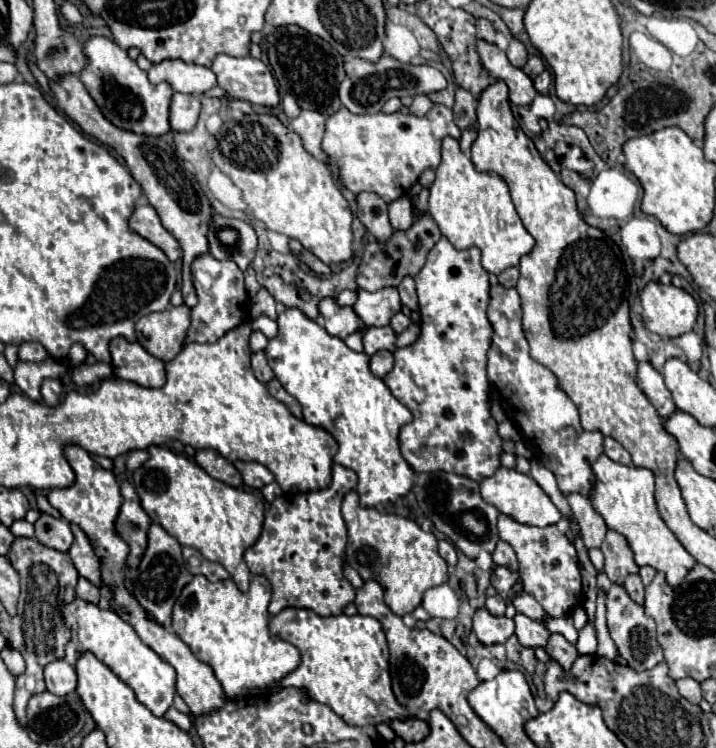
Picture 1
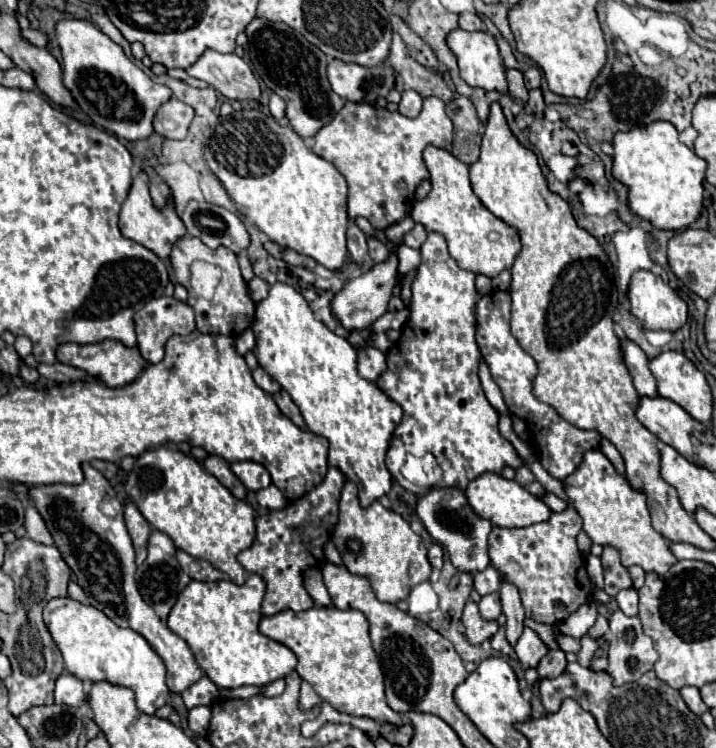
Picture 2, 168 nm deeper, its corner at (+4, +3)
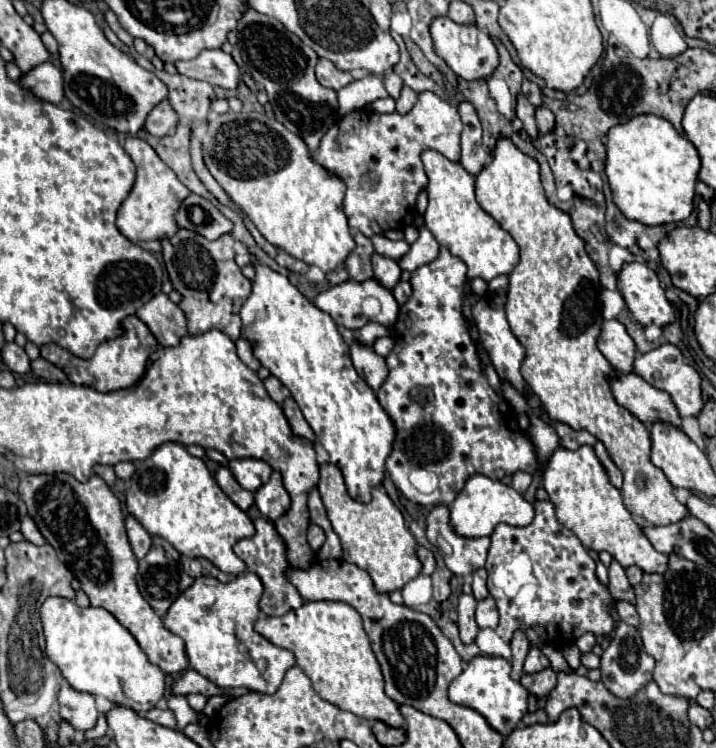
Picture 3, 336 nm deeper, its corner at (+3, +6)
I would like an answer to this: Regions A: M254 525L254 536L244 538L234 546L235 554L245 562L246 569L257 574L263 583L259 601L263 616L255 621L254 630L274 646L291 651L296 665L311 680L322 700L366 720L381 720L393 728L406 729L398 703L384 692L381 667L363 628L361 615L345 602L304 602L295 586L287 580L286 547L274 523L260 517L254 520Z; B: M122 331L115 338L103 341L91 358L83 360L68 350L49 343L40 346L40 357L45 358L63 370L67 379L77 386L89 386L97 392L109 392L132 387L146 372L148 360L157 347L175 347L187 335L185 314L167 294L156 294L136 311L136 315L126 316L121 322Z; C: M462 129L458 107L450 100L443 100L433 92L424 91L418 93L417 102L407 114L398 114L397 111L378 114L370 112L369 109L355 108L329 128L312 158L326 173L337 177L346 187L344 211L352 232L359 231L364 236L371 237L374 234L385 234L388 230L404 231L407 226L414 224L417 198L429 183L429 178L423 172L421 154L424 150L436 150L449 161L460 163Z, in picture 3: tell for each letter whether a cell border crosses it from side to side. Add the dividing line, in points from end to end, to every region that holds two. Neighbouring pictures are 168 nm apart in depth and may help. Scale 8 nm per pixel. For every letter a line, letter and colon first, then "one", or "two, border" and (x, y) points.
A: two, border (304, 603), (280, 615), (263, 616)
B: two, border (135, 315), (148, 327), (159, 346)
C: one

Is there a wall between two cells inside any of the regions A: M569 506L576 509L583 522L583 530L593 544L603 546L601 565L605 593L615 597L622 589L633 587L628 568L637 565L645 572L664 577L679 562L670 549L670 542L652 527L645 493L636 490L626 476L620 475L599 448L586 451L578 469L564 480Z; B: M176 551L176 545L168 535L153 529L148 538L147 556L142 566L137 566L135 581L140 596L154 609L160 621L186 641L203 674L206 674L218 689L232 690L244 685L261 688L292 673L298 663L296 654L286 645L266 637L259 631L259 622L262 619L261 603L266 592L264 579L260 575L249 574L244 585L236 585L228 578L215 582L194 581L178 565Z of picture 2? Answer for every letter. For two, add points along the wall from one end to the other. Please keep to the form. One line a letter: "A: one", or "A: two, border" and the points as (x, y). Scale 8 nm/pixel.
A: two, border (603, 546), (606, 544), (613, 546), (619, 552), (621, 562), (627, 568)
B: two, border (191, 580), (177, 596), (168, 614), (167, 623)

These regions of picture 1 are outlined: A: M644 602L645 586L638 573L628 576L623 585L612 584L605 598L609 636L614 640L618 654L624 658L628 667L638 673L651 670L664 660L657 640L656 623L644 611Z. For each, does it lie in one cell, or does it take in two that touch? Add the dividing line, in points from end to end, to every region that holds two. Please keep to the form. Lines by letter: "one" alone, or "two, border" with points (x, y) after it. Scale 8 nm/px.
A: two, border (623, 585), (622, 587), (626, 593), (634, 601), (642, 605)

